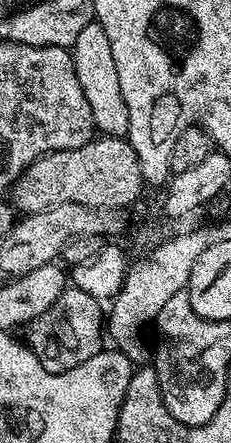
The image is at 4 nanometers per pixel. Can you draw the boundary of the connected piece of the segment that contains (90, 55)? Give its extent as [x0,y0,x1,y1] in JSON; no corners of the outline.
[72,21,128,137]

